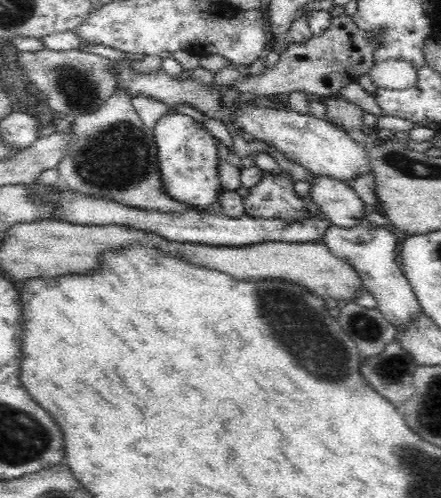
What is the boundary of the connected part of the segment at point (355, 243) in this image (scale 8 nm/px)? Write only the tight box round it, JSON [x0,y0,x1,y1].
[322,224,423,329]

